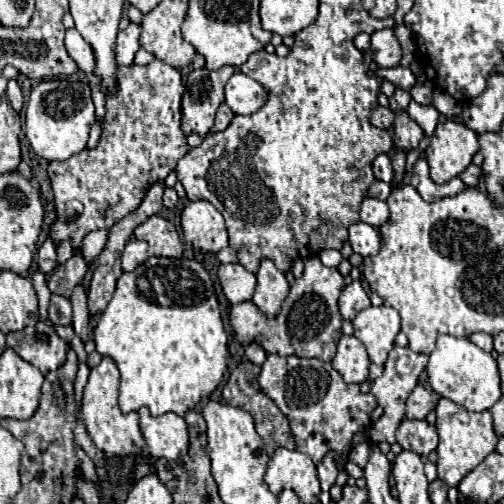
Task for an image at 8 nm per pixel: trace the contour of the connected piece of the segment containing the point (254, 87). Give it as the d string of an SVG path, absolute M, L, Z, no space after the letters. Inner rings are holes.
M236 72L226 82L226 104L234 114L254 114L266 102L266 90L250 76Z

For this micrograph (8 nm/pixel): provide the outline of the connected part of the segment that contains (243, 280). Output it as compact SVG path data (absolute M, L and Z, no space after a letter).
M234 262L234 264L218 264L218 280L220 286L226 294L226 298L232 304L250 300L254 294L254 286L256 286L256 276L252 272L248 272L242 264Z

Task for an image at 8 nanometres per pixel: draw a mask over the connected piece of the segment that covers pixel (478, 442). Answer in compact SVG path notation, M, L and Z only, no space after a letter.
M440 398L436 406L436 430L440 436L438 452L438 478L448 486L458 486L458 482L476 468L490 452L496 450L498 436L492 430L492 414L490 412L468 412L466 408L454 404L452 400Z

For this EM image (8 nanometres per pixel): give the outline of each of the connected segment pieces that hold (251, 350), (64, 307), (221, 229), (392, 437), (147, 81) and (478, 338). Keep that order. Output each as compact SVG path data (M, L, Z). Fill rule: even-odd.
M250 344L246 346L246 358L252 362L252 364L262 364L266 360L266 352L262 348L258 348L258 344Z
M52 296L50 298L48 316L50 316L50 320L54 324L68 326L72 322L72 306L70 306L70 300L68 298L62 298L62 296Z
M206 200L190 202L182 212L184 238L204 252L220 252L228 246L222 214Z
M394 346L392 348L392 352L388 354L388 360L384 364L382 376L372 382L372 390L370 390L376 396L378 404L384 408L384 416L380 420L374 420L370 424L370 428L368 428L368 438L372 442L376 442L376 444L378 442L388 442L388 444L394 444L396 442L396 428L402 422L402 418L406 416L404 414L406 396L418 384L418 376L424 372L426 364L428 364L428 356L426 354L416 354L410 348L400 348L400 346Z
M162 60L146 66L116 68L116 86L106 92L106 122L96 148L86 148L64 162L50 162L48 176L54 192L56 220L48 238L56 246L70 240L78 252L82 238L98 228L112 228L118 220L138 208L146 188L154 180L164 180L188 154L190 146L182 132L182 92L180 72Z
M478 332L478 334L472 334L470 340L472 340L478 348L482 348L482 350L486 350L486 352L492 352L492 350L494 350L494 348L492 348L492 336L490 336L490 334Z

